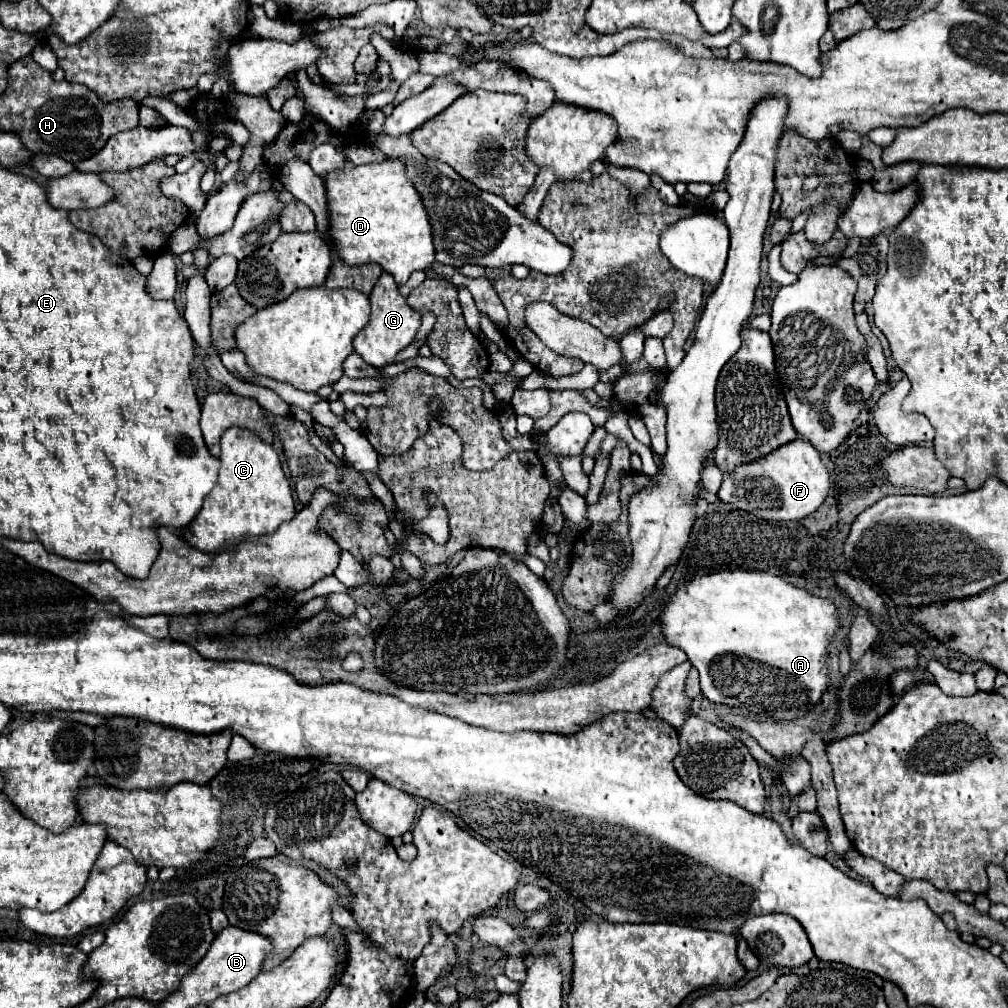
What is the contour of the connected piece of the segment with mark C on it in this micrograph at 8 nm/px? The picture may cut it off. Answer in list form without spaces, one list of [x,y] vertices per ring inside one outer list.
[[[229,428],[221,436],[221,468],[215,490],[205,498],[199,514],[179,530],[181,538],[201,552],[221,552],[239,546],[247,536],[273,534],[281,522],[295,516],[291,486],[277,452],[259,442],[247,428]]]

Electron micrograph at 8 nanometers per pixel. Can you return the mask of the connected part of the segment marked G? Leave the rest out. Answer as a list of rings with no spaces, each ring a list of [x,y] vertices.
[[[383,272],[381,278],[377,280],[377,286],[373,288],[369,300],[371,300],[371,320],[357,334],[357,338],[353,340],[353,346],[355,346],[355,352],[367,364],[371,364],[375,368],[383,368],[387,364],[393,364],[395,356],[415,340],[415,334],[421,326],[421,314],[415,312],[407,304],[407,300],[399,294],[399,288],[397,288],[393,276],[387,272]]]

